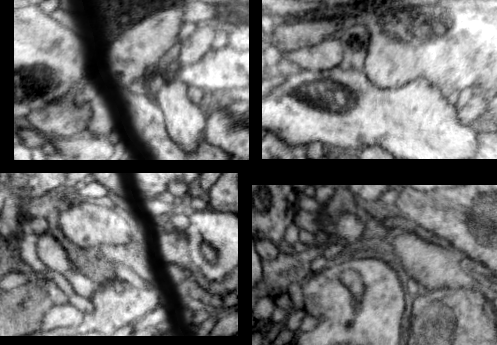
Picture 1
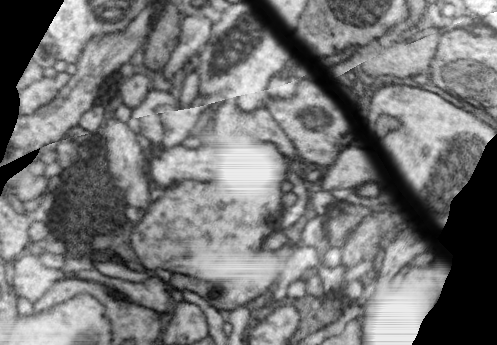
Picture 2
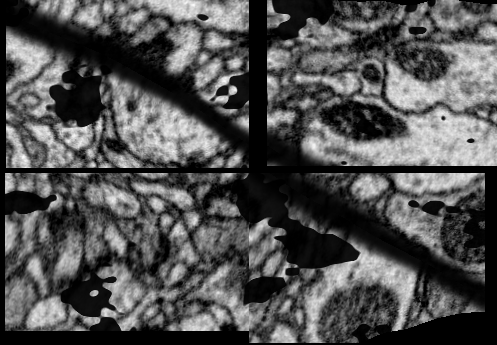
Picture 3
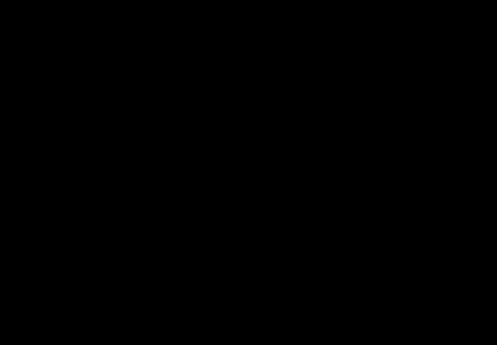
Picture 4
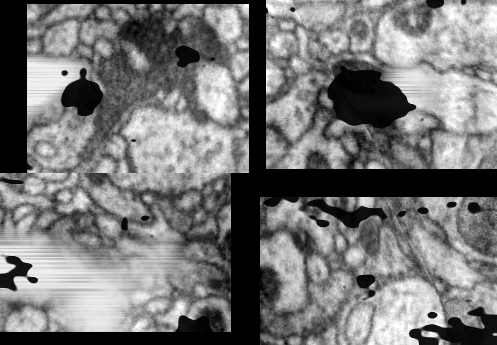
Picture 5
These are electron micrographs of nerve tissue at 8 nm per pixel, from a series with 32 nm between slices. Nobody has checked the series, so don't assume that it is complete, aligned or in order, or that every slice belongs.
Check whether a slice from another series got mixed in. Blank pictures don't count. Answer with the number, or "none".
none

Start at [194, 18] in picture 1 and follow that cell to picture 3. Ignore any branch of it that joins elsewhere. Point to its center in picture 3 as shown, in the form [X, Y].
[215, 41]

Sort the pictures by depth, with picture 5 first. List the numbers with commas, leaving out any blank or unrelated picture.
5, 3, 2, 1

